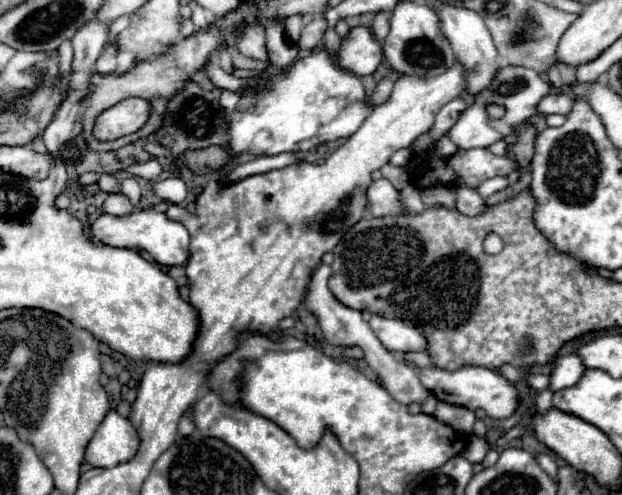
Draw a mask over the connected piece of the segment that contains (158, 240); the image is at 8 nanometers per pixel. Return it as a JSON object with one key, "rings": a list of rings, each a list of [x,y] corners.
{"rings":[[[155,207],[139,209],[139,211],[133,211],[129,215],[121,215],[121,217],[105,213],[93,221],[91,233],[93,233],[95,241],[111,245],[111,247],[129,247],[129,249],[141,247],[157,263],[167,265],[167,267],[183,265],[189,257],[189,233],[187,233],[187,229],[181,223],[171,221],[165,213],[157,211]]]}

